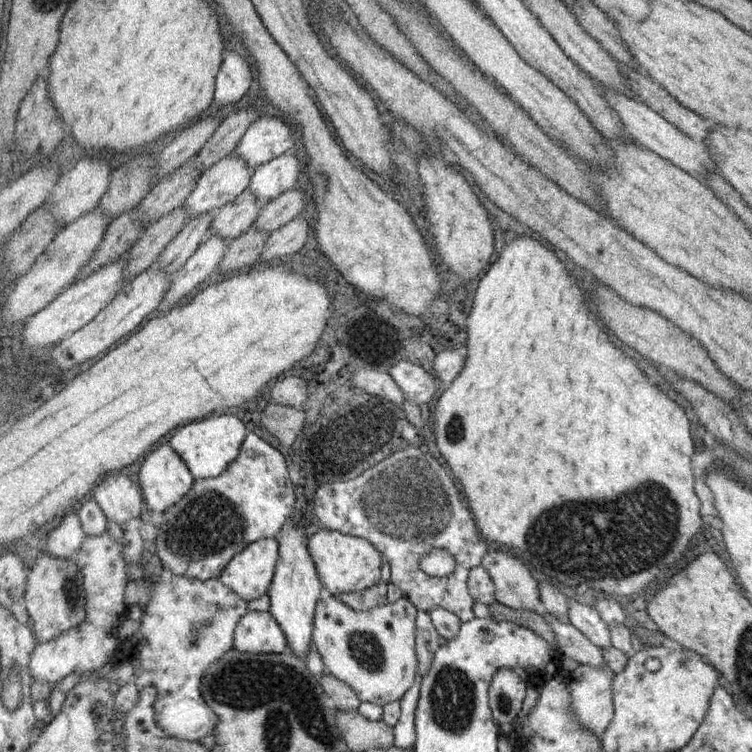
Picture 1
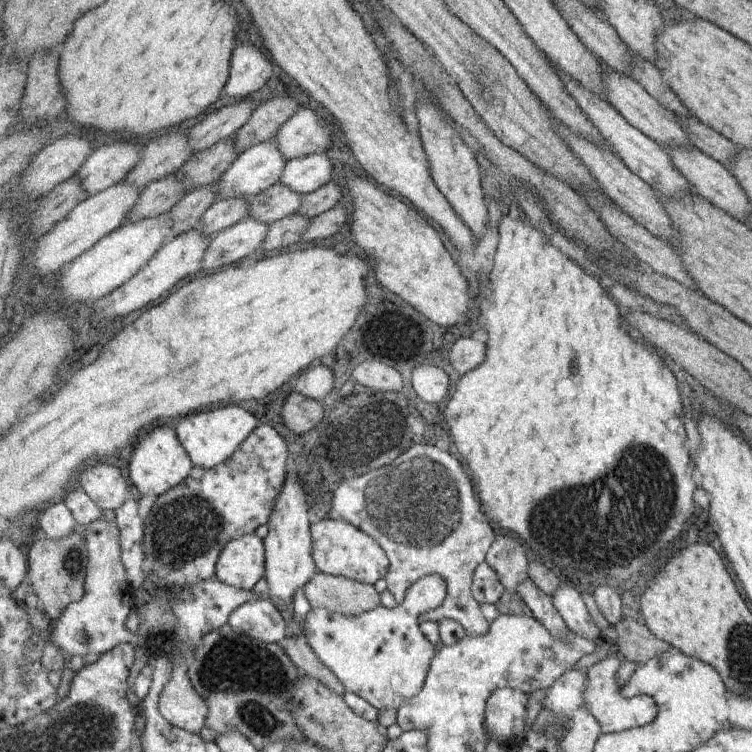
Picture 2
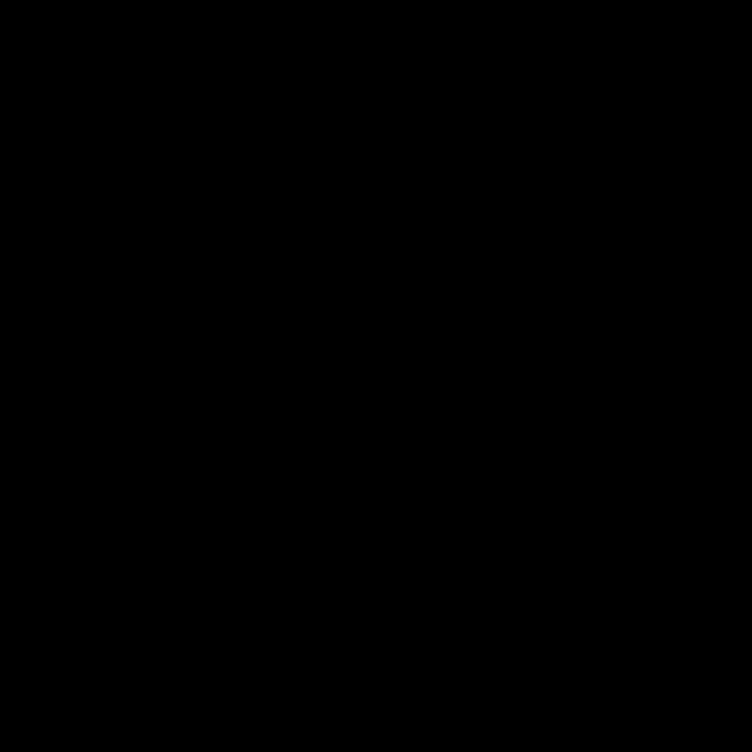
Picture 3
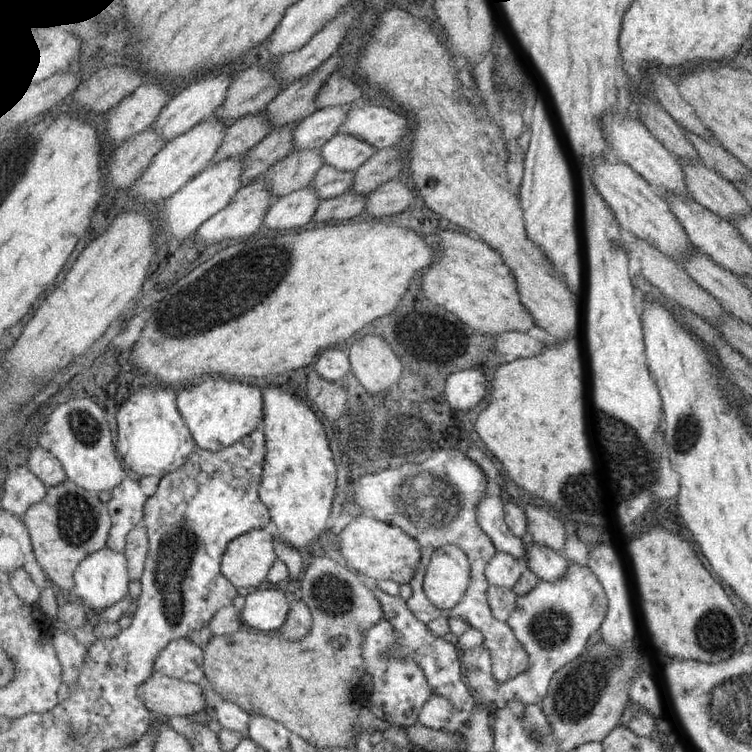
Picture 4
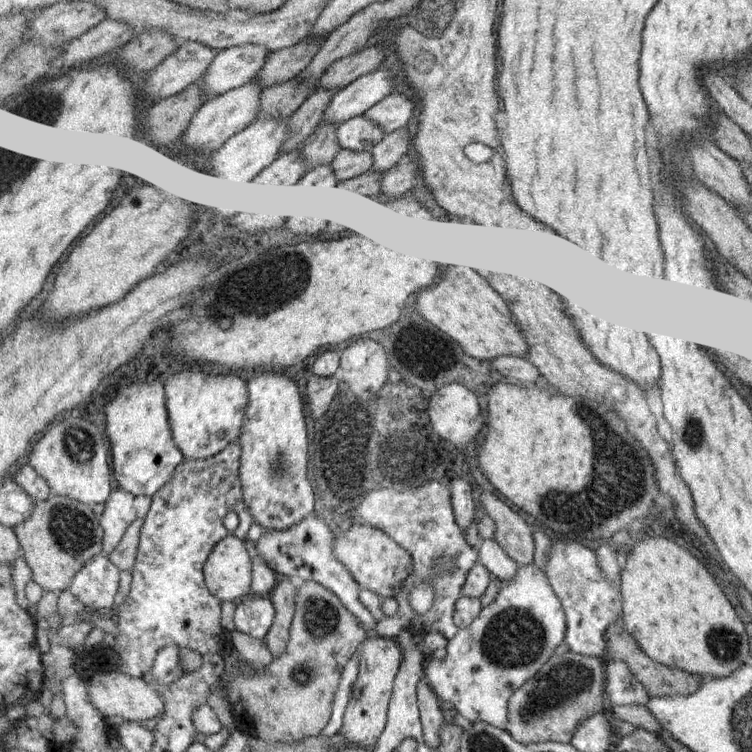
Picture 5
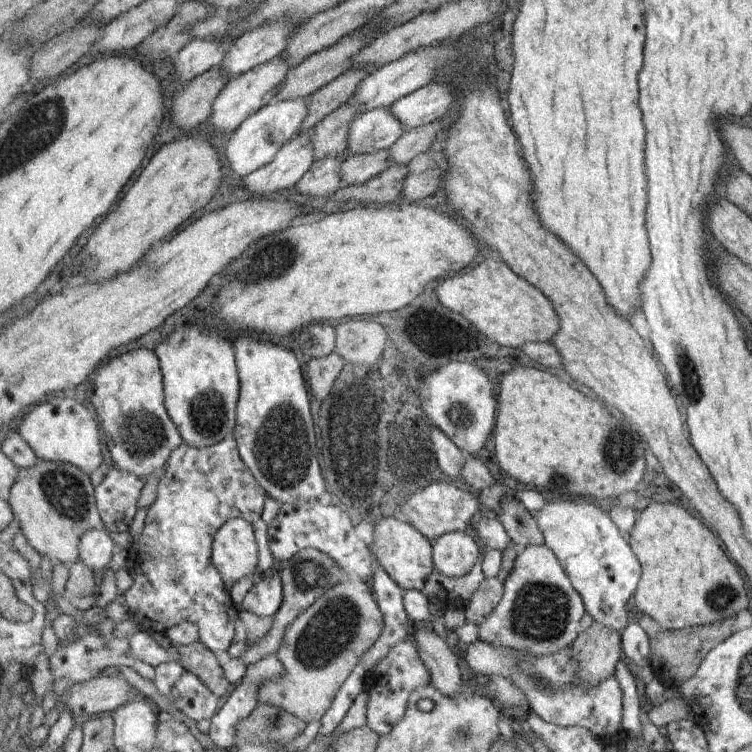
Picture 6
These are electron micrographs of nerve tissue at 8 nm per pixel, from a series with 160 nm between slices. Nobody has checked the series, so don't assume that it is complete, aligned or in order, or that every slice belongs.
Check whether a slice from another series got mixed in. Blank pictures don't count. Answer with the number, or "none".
none

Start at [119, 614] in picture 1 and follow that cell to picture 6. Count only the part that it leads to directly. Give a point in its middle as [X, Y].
[97, 549]

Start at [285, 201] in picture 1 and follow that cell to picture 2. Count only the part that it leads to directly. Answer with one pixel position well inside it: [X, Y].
[316, 204]

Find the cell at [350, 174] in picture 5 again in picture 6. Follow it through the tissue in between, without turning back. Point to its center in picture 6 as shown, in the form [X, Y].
[357, 170]

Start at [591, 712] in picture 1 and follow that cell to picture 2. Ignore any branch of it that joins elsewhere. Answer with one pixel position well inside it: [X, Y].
[605, 699]

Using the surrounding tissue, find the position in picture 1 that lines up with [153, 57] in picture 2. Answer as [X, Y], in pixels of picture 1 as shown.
[158, 40]

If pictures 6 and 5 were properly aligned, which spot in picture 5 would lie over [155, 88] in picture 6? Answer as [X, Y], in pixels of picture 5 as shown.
[163, 74]

